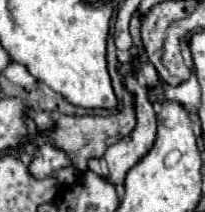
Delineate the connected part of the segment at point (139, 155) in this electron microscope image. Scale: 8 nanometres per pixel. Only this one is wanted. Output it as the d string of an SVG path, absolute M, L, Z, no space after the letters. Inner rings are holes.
M130 62L120 64L118 70L120 70L122 78L126 80L128 90L136 98L138 124L126 138L122 138L118 144L110 146L104 152L104 160L106 160L108 170L110 170L108 180L114 186L124 184L126 172L148 154L148 150L154 146L154 140L156 140L156 114L154 114L152 104L148 100L146 86L140 86L136 76L130 76Z

